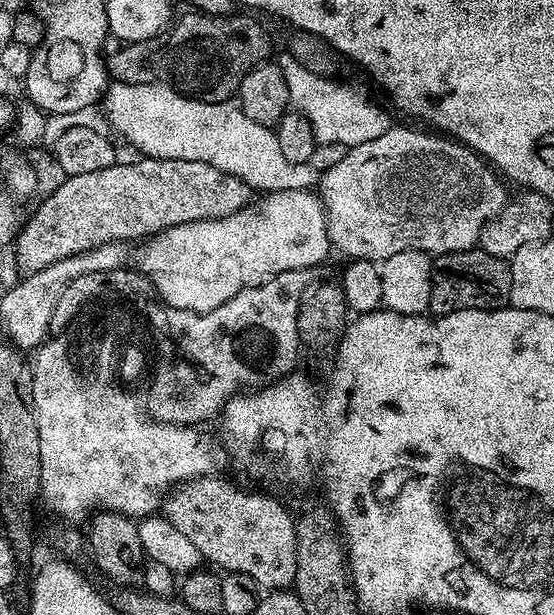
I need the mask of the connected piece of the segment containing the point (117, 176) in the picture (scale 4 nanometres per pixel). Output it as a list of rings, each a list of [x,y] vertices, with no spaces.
[[[145,157],[135,158],[135,163],[122,163],[116,161],[108,169],[96,169],[96,173],[80,173],[66,178],[60,186],[54,188],[45,196],[46,200],[35,209],[30,215],[30,220],[26,224],[21,224],[16,235],[18,243],[18,267],[22,273],[31,273],[40,269],[48,269],[56,261],[64,257],[72,257],[76,253],[84,253],[88,249],[96,249],[105,243],[126,243],[130,239],[145,240],[151,235],[159,235],[162,231],[172,229],[176,225],[184,225],[188,221],[204,221],[205,219],[219,219],[235,215],[238,211],[243,211],[252,202],[252,189],[240,177],[232,177],[232,173],[224,173],[224,169],[216,169],[216,165],[204,165],[204,161],[176,161],[175,159],[148,159]]]

